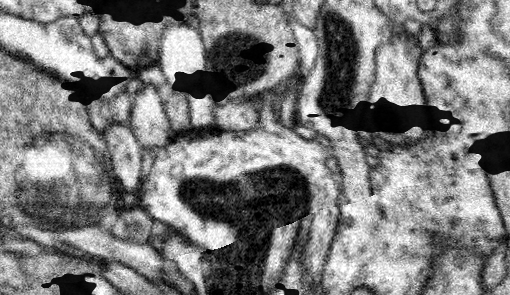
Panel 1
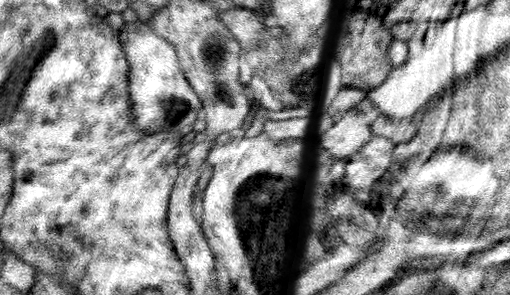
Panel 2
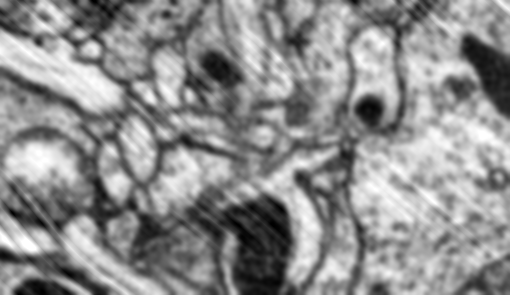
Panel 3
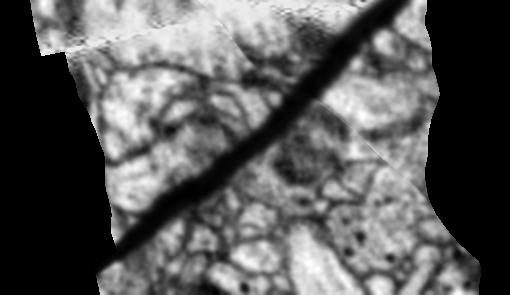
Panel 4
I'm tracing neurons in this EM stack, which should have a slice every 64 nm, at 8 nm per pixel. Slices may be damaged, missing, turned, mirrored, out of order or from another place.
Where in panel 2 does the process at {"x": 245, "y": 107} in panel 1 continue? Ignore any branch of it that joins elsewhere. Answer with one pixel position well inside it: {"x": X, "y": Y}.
{"x": 295, "y": 129}

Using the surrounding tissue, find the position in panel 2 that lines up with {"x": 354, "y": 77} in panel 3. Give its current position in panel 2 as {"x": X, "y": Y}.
{"x": 184, "y": 74}

